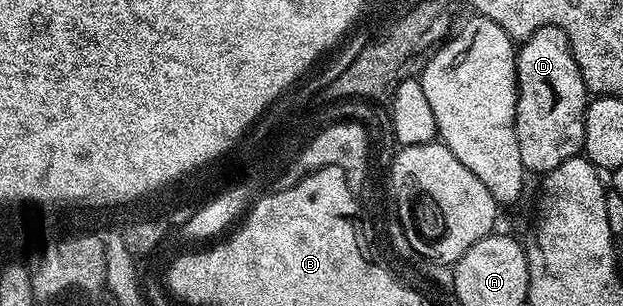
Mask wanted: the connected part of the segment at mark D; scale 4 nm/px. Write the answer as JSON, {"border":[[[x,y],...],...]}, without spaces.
{"border":[[[544,26],[521,41],[516,63],[518,101],[514,125],[516,142],[520,142],[520,162],[527,173],[545,174],[584,149],[584,118],[588,103],[586,83],[580,74],[580,66],[576,66],[564,30],[556,26]]]}

